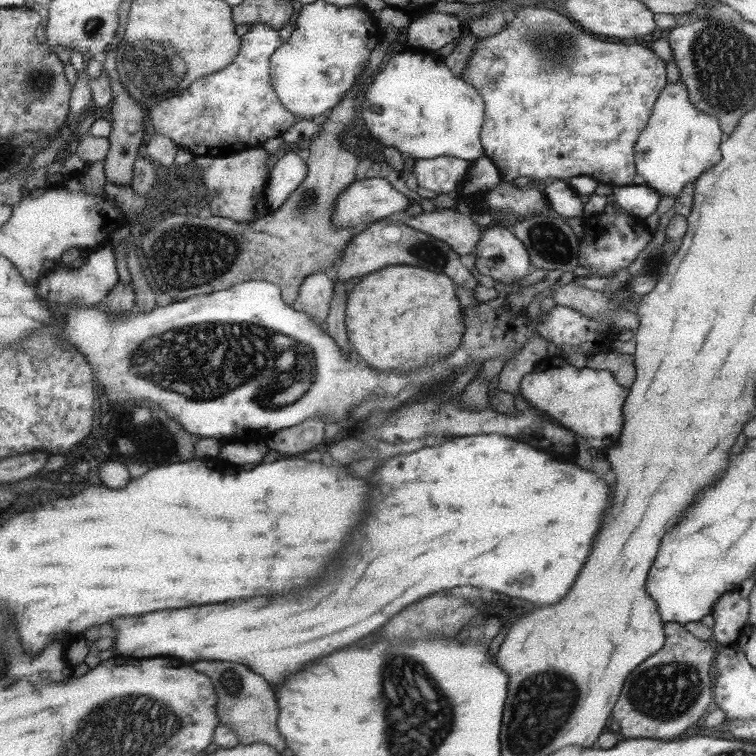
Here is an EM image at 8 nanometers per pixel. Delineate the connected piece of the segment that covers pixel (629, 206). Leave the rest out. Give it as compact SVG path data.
M645 184L613 188L613 196L615 196L617 204L625 210L625 213L645 218L655 212L661 197L659 193Z

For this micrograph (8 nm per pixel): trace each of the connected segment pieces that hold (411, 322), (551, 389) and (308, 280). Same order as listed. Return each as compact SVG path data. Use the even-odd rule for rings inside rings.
M389 265L389 268L371 272L369 276L363 276L347 296L345 330L349 336L349 344L363 360L369 360L369 364L373 364L373 368L377 370L395 368L399 372L407 372L429 362L431 358L447 356L457 346L465 330L462 318L459 318L457 299L451 279L443 274L435 274L413 265Z
M559 366L559 368L550 367L540 372L530 371L525 374L519 382L519 394L529 402L530 406L535 406L542 414L550 418L555 418L561 426L567 430L579 434L585 438L586 443L599 450L601 447L614 444L623 428L623 406L624 400L628 396L628 388L616 383L615 377L608 370L597 370L587 366L575 368L573 366Z
M317 271L308 274L300 284L297 298L291 308L312 316L312 320L323 326L328 311L331 310L333 280L329 279L326 271ZM319 320L319 322L317 322Z

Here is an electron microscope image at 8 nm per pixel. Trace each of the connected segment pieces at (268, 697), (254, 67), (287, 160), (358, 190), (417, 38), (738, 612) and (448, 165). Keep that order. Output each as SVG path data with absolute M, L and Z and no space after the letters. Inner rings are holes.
M202 660L195 664L197 672L210 678L218 698L216 715L218 724L225 725L238 736L239 745L263 743L281 752L285 748L283 735L278 731L278 702L272 686L261 675L244 664L233 661Z
M251 24L240 40L240 51L228 67L211 76L201 77L201 80L197 80L197 84L185 88L185 92L155 102L146 114L151 125L151 130L146 132L146 138L149 135L162 134L193 156L201 154L206 157L226 157L250 147L259 147L265 140L279 137L291 124L297 122L296 116L277 101L276 90L271 83L272 55L281 47L277 30L265 24Z
M295 152L281 156L268 172L269 188L265 188L265 200L269 200L269 208L275 210L284 204L306 174L307 166Z
M361 178L354 180L336 196L332 208L332 226L334 228L353 228L357 224L370 224L384 219L393 212L401 212L409 205L410 198L397 192L384 178Z
M425 12L410 21L408 34L405 34L405 49L409 51L433 52L461 34L462 27L454 15Z
M729 591L724 592L719 599L716 600L712 606L710 614L713 618L713 626L710 629L712 632L711 640L718 646L734 646L735 642L740 637L740 632L747 624L748 620L748 600L741 599L738 592Z
M453 157L417 159L412 173L419 188L432 190L436 194L458 191L464 176L468 173L469 162Z

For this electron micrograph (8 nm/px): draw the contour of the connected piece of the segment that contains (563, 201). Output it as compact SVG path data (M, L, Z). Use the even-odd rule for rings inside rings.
M553 182L545 190L545 198L549 208L552 208L559 216L577 218L583 216L583 205L579 195L565 182Z

